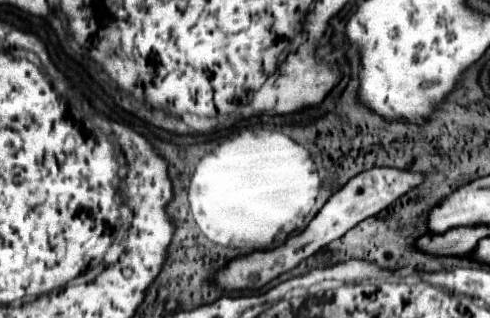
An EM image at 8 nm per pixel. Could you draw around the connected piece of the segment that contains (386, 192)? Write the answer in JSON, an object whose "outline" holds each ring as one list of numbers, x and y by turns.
{"outline":[[374,167,374,169,362,171,360,175,352,177,340,191,336,191,326,201,326,205,318,211,318,215,310,221,310,225,302,233,290,237,290,241,286,241,284,245,280,245,276,249,256,251,246,257,234,259,232,263,228,263,226,269,222,269,218,273,218,285,224,289,246,289,246,287,260,289,260,287,264,287,268,281,272,281,280,273,286,273,292,267,296,267,302,259,318,253,328,243,340,239,346,231,356,227,360,221,384,211,394,201,398,201,402,195,406,195,408,191,420,187,424,183,424,179,426,177,422,173,394,169,394,167]]}

